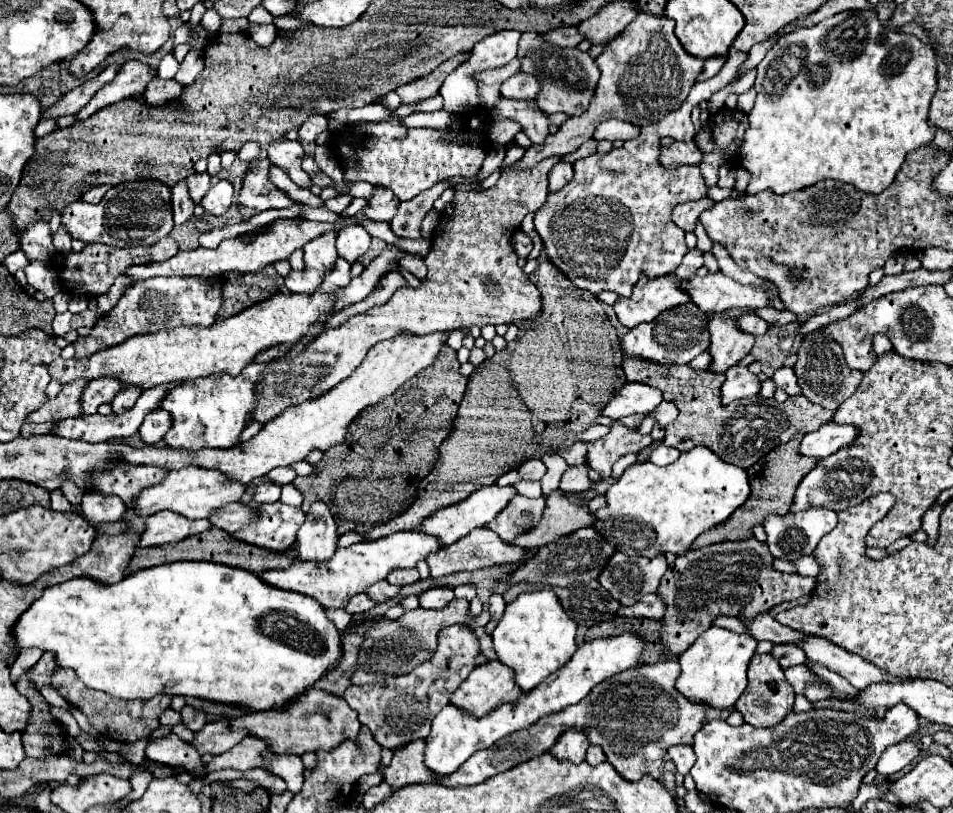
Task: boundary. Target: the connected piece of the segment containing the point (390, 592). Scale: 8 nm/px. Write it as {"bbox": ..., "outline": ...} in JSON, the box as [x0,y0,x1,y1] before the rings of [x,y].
{"bbox":[367,581,401,603],"outline":[[[379,581],[373,585],[371,591],[367,591],[367,595],[371,599],[375,599],[377,603],[381,601],[389,601],[389,599],[395,599],[401,595],[401,587],[393,587],[393,585],[387,585],[387,581]]]}

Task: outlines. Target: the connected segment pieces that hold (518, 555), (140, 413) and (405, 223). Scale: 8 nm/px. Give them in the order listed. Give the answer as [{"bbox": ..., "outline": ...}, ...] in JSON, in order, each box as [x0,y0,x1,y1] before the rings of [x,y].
[{"bbox":[427,527,527,577],"outline":[[[477,527],[467,537],[459,539],[455,545],[441,547],[439,551],[431,553],[427,557],[427,563],[431,569],[431,577],[443,577],[443,575],[457,573],[457,571],[473,571],[473,569],[497,567],[497,565],[515,565],[515,569],[517,569],[517,567],[527,563],[525,555],[527,555],[527,549],[503,543],[503,541],[499,541],[499,537],[495,537],[495,533],[491,533],[491,529]]]},{"bbox":[51,385,171,443],"outline":[[[159,385],[159,389],[147,389],[147,393],[141,393],[141,397],[137,399],[135,407],[129,409],[127,413],[121,413],[119,417],[115,415],[103,417],[95,413],[87,417],[59,421],[51,429],[51,435],[79,439],[87,443],[103,443],[117,437],[131,437],[133,433],[137,433],[143,417],[151,409],[155,409],[159,401],[163,401],[163,393],[167,393],[167,389],[171,389],[171,385]]]},{"bbox":[389,183,447,239],"outline":[[[437,183],[431,189],[419,193],[411,201],[399,205],[395,219],[389,223],[391,231],[397,237],[418,239],[421,238],[421,221],[429,209],[433,209],[433,201],[447,189],[447,185]]]}]

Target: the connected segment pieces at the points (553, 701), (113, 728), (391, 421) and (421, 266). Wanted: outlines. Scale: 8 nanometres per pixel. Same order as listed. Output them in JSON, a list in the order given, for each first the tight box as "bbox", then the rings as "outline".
[{"bbox":[425,633,645,779],"outline":[[[633,633],[583,643],[577,649],[575,657],[563,669],[551,673],[551,677],[547,677],[533,691],[523,693],[523,697],[519,697],[517,701],[505,703],[481,719],[463,717],[463,713],[459,713],[459,709],[455,709],[453,705],[443,707],[441,713],[433,719],[431,733],[425,739],[425,767],[437,779],[455,773],[475,751],[491,747],[495,741],[499,741],[507,733],[515,733],[519,729],[525,729],[527,725],[533,725],[533,721],[539,721],[545,715],[557,713],[563,707],[579,703],[599,681],[613,677],[615,673],[621,673],[623,669],[639,665],[639,657],[641,657],[643,647],[645,647],[643,639],[635,637]]]},{"bbox":[53,669,171,743],"outline":[[[57,669],[55,675],[53,675],[53,685],[63,695],[65,701],[69,701],[73,707],[77,707],[81,713],[87,715],[89,723],[101,735],[105,735],[111,741],[121,741],[121,743],[133,743],[133,741],[139,741],[139,739],[147,739],[151,735],[151,731],[155,731],[159,727],[161,711],[165,711],[169,707],[169,703],[171,703],[169,695],[157,695],[151,701],[115,699],[115,697],[107,695],[107,693],[85,687],[83,681],[71,669]]]},{"bbox":[293,345,467,535],"outline":[[[443,345],[435,365],[431,369],[423,369],[417,373],[407,385],[399,387],[399,393],[379,401],[371,409],[365,409],[347,431],[347,441],[337,445],[337,449],[329,449],[323,453],[323,459],[315,465],[315,473],[307,477],[297,477],[293,485],[301,491],[301,495],[315,495],[325,501],[333,509],[333,517],[339,523],[339,535],[345,531],[367,531],[375,525],[383,525],[393,517],[401,515],[403,511],[413,505],[417,497],[419,483],[431,473],[439,457],[439,445],[451,433],[453,421],[457,417],[457,409],[461,405],[463,393],[467,387],[467,379],[459,373],[457,353]]]},{"bbox":[399,253,427,281],"outline":[[[405,253],[399,265],[405,267],[409,273],[413,273],[419,281],[425,281],[425,277],[427,277],[427,267],[425,267],[425,263],[423,263],[421,257],[417,257],[417,255],[413,255],[413,253]]]}]

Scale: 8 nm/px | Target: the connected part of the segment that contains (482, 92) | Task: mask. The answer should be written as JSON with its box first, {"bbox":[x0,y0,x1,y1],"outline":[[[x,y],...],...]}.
{"bbox":[477,59,521,109],"outline":[[[515,59],[511,63],[507,63],[505,67],[497,67],[497,69],[487,69],[483,73],[477,73],[477,85],[479,85],[479,101],[483,107],[491,109],[493,103],[499,99],[499,87],[505,79],[513,77],[515,73],[519,73],[519,65],[521,61]]]}

